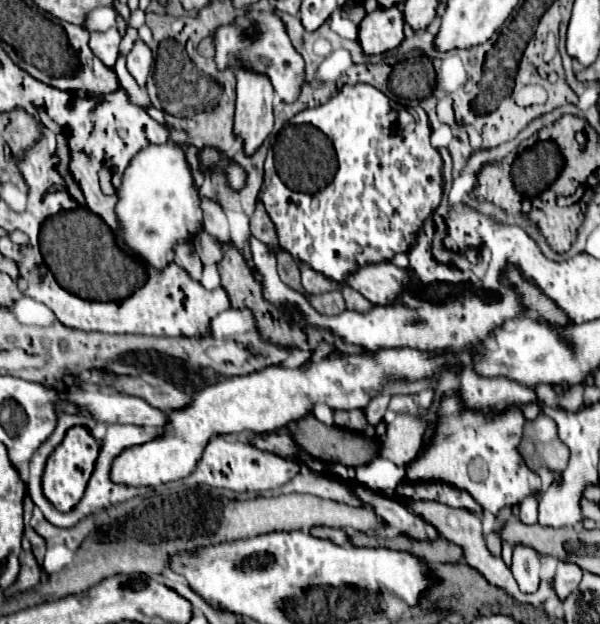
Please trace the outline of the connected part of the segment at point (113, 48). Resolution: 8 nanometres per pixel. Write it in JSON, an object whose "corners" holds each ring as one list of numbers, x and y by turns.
{"corners":[[113,26,113,28,109,28,107,32,93,32,93,34,91,34,91,40,89,40,89,46,93,48,93,54,99,56,99,60,101,60,103,64,113,66,113,64,115,64,115,58,117,58,119,40,121,40,121,34,119,34,119,30]]}

